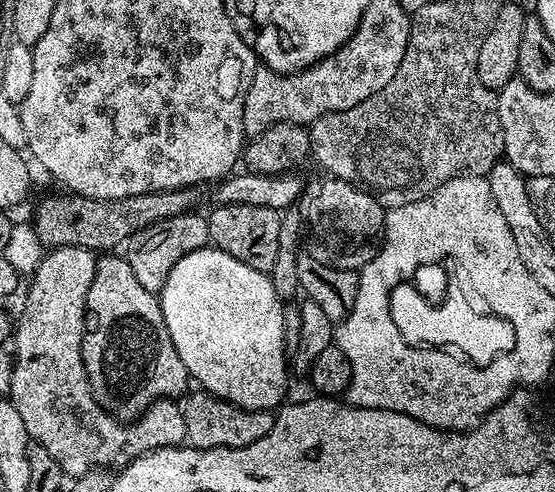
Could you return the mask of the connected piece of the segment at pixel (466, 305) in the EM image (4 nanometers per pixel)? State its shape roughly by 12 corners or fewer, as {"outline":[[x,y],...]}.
{"outline":[[455,273],[440,304],[412,282],[390,295],[392,323],[412,345],[494,364],[513,325],[481,313]]}

